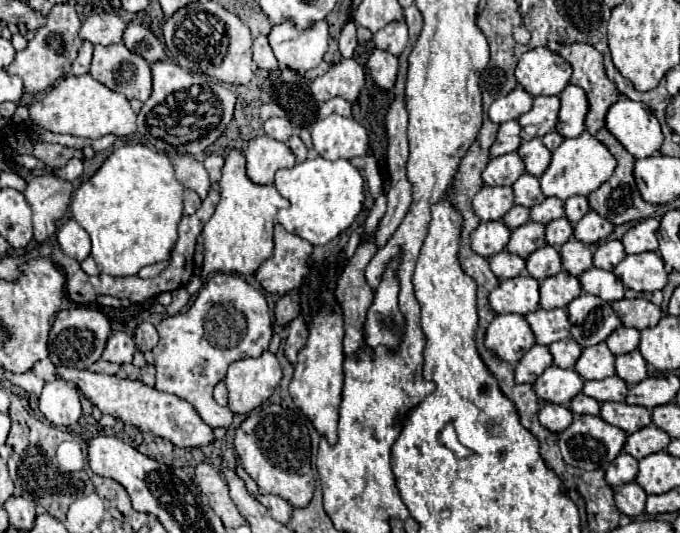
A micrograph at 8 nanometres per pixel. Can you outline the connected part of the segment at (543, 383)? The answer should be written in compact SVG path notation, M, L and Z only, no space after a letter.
M550 365L536 379L534 391L546 403L568 405L570 399L582 391L582 385L584 385L582 377L572 369L560 369L556 365Z

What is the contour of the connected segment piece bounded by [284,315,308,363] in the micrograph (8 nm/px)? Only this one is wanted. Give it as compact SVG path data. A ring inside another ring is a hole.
M298 315L290 325L288 325L288 339L286 339L286 347L284 347L284 353L286 353L286 359L290 363L296 363L296 353L302 349L302 345L306 343L306 337L308 337L308 329L306 329L306 323L302 319L302 315Z

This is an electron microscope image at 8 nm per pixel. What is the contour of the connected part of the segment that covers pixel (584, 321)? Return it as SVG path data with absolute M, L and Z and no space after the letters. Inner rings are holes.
M582 293L568 305L568 319L572 323L570 335L580 347L606 341L608 335L622 325L610 303L588 293Z

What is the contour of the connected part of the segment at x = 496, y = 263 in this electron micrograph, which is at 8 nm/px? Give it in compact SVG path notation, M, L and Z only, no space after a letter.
M502 251L494 257L490 257L490 269L498 279L512 279L512 277L518 277L520 273L524 273L526 261L518 255Z

